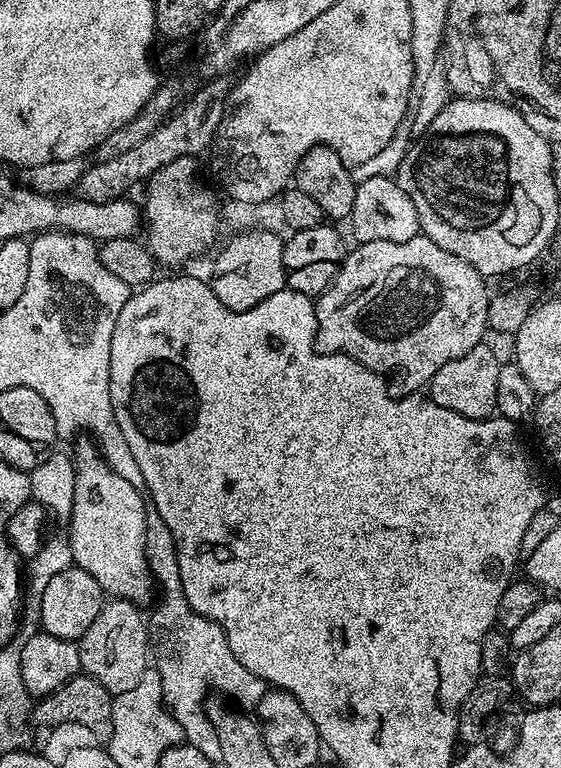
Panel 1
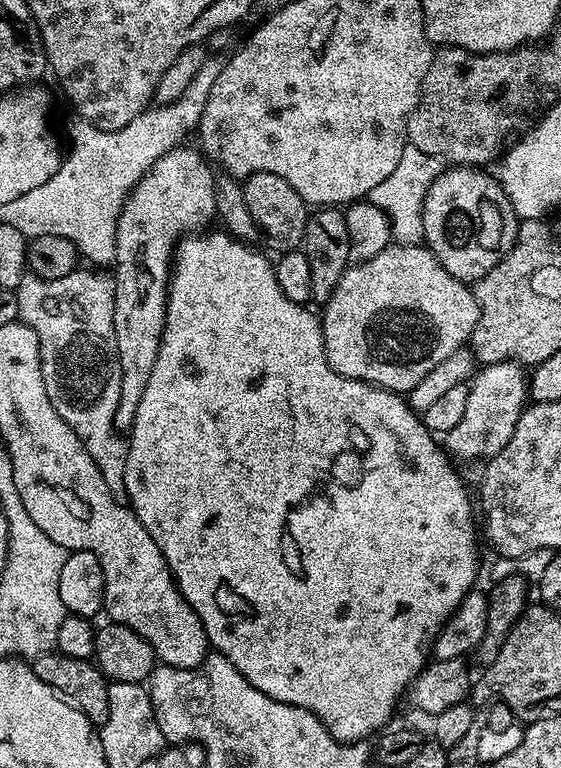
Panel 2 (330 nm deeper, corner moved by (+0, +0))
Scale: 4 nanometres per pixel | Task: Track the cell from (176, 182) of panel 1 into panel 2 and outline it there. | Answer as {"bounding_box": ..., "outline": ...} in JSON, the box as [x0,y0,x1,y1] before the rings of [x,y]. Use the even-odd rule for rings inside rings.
{"bounding_box":[112,147,218,434],"outline":[[[188,147],[172,148],[154,164],[130,191],[116,223],[114,338],[118,346],[122,390],[118,400],[118,410],[114,412],[112,426],[120,434],[127,433],[131,429],[134,418],[138,414],[138,402],[142,402],[142,394],[146,394],[146,386],[150,383],[150,374],[154,374],[154,362],[158,362],[160,339],[164,333],[164,323],[166,322],[168,285],[176,246],[182,237],[205,229],[208,226],[206,224],[212,218],[214,220],[218,214],[216,210],[216,177],[214,178],[211,168],[204,162],[203,153]]]}

